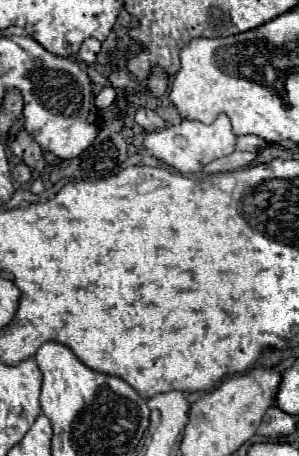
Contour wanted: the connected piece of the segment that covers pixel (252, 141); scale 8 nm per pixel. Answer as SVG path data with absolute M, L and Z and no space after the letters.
M257 135L237 137L237 149L241 149L241 151L259 151L265 145L267 145L267 141L263 137L257 137Z

